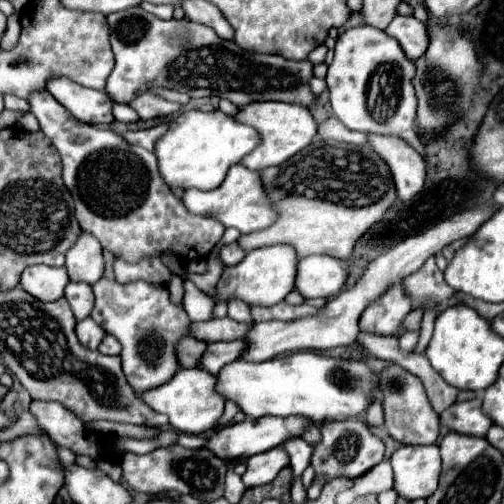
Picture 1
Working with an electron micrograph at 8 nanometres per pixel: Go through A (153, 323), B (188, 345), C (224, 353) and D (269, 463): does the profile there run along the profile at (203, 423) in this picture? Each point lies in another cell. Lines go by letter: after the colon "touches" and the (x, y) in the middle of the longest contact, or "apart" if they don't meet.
A: touches (159, 385)
B: touches (189, 367)
C: touches (207, 370)
D: apart

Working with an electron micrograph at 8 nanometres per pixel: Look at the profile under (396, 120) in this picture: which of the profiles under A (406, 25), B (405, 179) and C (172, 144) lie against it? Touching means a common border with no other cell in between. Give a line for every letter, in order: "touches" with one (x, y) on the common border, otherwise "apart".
A: touches (399, 45)
B: touches (400, 139)
C: apart

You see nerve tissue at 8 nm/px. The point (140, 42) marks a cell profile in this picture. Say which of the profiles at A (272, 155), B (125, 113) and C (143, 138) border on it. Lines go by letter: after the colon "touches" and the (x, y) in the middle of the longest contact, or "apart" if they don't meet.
A: touches (275, 100)
B: touches (120, 103)
C: apart

